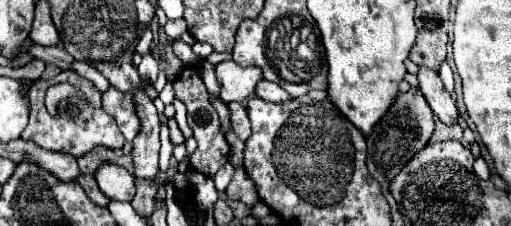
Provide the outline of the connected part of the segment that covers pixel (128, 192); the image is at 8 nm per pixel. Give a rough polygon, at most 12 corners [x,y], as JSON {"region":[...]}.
{"region":[[116,164],[96,172],[100,190],[110,200],[132,202],[134,178]]}

